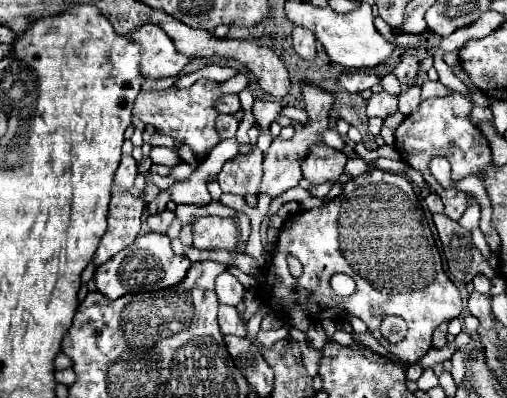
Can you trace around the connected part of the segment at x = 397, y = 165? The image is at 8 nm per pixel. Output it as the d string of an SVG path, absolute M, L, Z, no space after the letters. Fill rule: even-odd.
M377 158L376 160L369 162L369 165L371 168L379 168L400 175L404 175L405 171L409 167L403 160L390 160L386 158Z

